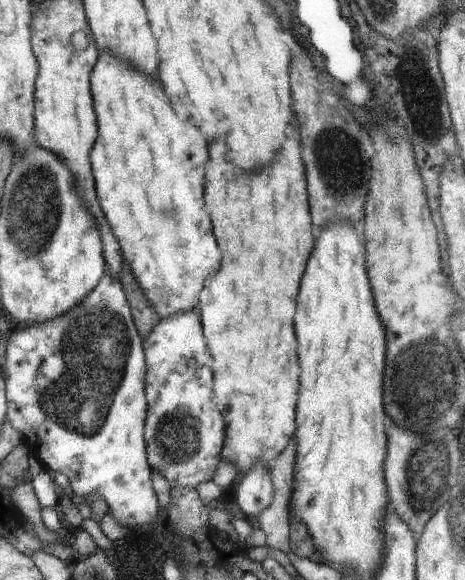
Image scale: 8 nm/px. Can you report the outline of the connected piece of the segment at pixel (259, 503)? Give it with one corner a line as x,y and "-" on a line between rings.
261,462
243,475
237,488
237,504
248,517
258,517
274,499
269,469

